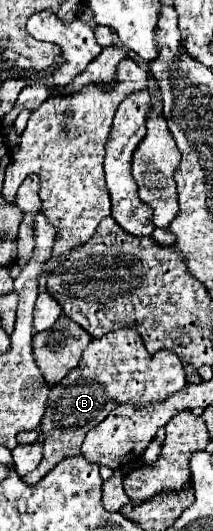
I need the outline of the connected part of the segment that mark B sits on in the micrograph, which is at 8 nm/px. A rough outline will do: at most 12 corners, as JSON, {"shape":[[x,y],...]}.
{"shape":[[117,329],[49,393],[37,485],[121,403],[185,387],[173,351]]}

